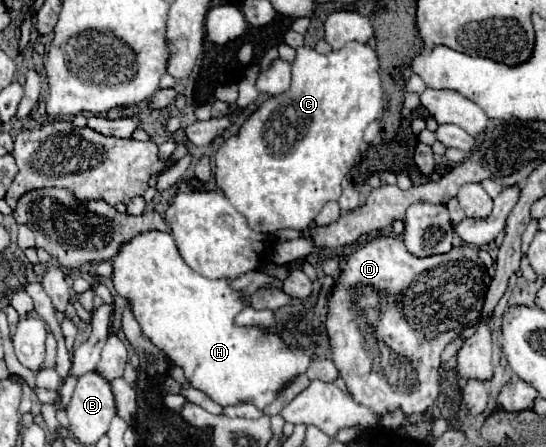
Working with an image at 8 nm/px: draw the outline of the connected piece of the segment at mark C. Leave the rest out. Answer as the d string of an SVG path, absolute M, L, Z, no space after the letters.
M346 43L340 51L332 51L328 55L320 55L316 53L312 47L298 47L296 49L296 59L292 63L292 87L284 93L284 95L274 95L268 101L264 101L250 117L248 121L240 127L240 131L236 135L232 135L230 139L226 139L222 143L222 147L218 149L214 161L216 161L216 183L218 187L224 191L224 195L230 199L230 203L248 219L248 225L254 231L264 231L264 233L274 233L280 229L306 229L314 217L318 215L318 211L328 203L328 201L336 201L342 193L342 179L346 177L346 173L352 169L356 155L360 153L360 145L362 145L362 135L364 129L368 127L370 121L378 119L382 115L384 109L384 91L380 87L380 73L378 73L378 57L376 51L370 49L370 45L362 45L362 43Z

